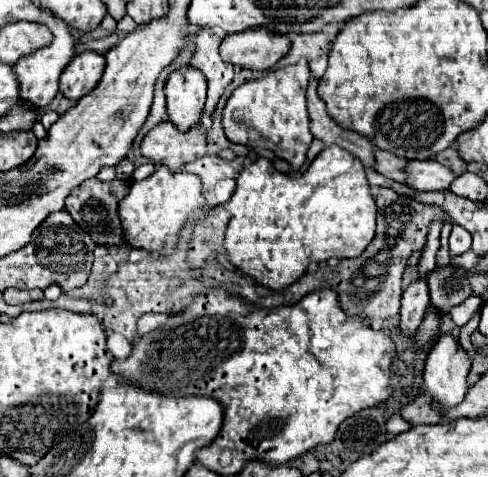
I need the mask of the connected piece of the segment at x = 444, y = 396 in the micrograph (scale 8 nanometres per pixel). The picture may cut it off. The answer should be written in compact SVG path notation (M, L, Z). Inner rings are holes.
M441 333L439 339L435 341L435 345L431 347L427 361L425 361L425 371L423 371L423 379L425 379L425 391L431 395L433 399L433 407L435 409L445 409L445 407L455 407L463 401L469 385L467 385L467 373L471 367L471 359L469 355L461 349L459 341L451 335L451 333Z

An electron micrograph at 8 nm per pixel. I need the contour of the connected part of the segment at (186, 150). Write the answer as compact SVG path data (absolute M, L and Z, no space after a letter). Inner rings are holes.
M171 121L159 123L153 127L141 145L141 155L151 163L167 165L169 171L181 169L185 163L191 163L205 155L205 135L201 129L193 127L187 133L175 129Z

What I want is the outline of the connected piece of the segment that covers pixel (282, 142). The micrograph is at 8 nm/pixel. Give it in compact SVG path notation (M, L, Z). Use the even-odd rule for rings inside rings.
M301 59L295 65L269 71L261 79L237 87L229 97L221 117L225 137L231 139L231 143L239 143L255 149L257 147L269 149L279 159L285 159L293 167L293 171L297 171L303 165L305 153L313 141L313 135L309 131L309 115L305 101L309 73L311 71L307 59Z

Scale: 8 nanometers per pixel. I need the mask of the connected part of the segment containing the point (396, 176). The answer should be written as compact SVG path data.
M375 149L375 171L381 173L383 177L403 183L403 179L405 179L403 167L405 165L407 165L407 159L399 159L399 157L395 157L395 155L387 153L387 151Z

